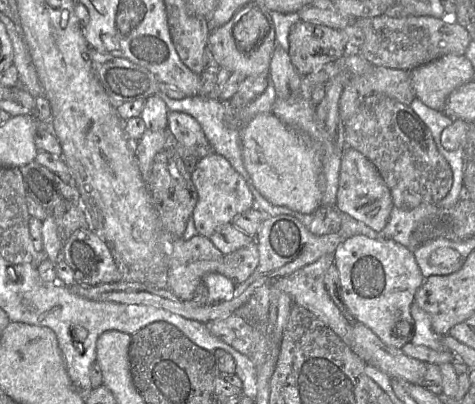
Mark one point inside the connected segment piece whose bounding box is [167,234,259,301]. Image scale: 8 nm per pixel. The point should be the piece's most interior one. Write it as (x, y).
(189, 260)

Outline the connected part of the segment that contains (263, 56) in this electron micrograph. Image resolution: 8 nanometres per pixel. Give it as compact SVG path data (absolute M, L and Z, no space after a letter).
M266 9L261 11L267 16L268 30L261 44L250 52L238 49L232 30L228 33L228 23L211 29L208 43L220 67L230 72L239 72L245 76L267 76L270 62L276 47L276 32L273 21Z

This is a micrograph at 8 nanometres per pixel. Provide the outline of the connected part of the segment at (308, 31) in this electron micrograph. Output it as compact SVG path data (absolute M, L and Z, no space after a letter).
M299 20L290 29L288 55L300 75L306 76L350 50L342 29Z

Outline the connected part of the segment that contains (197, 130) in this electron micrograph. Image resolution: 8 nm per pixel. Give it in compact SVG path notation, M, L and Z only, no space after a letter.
M169 111L168 132L175 145L185 147L208 146L209 142L200 124L189 114Z

